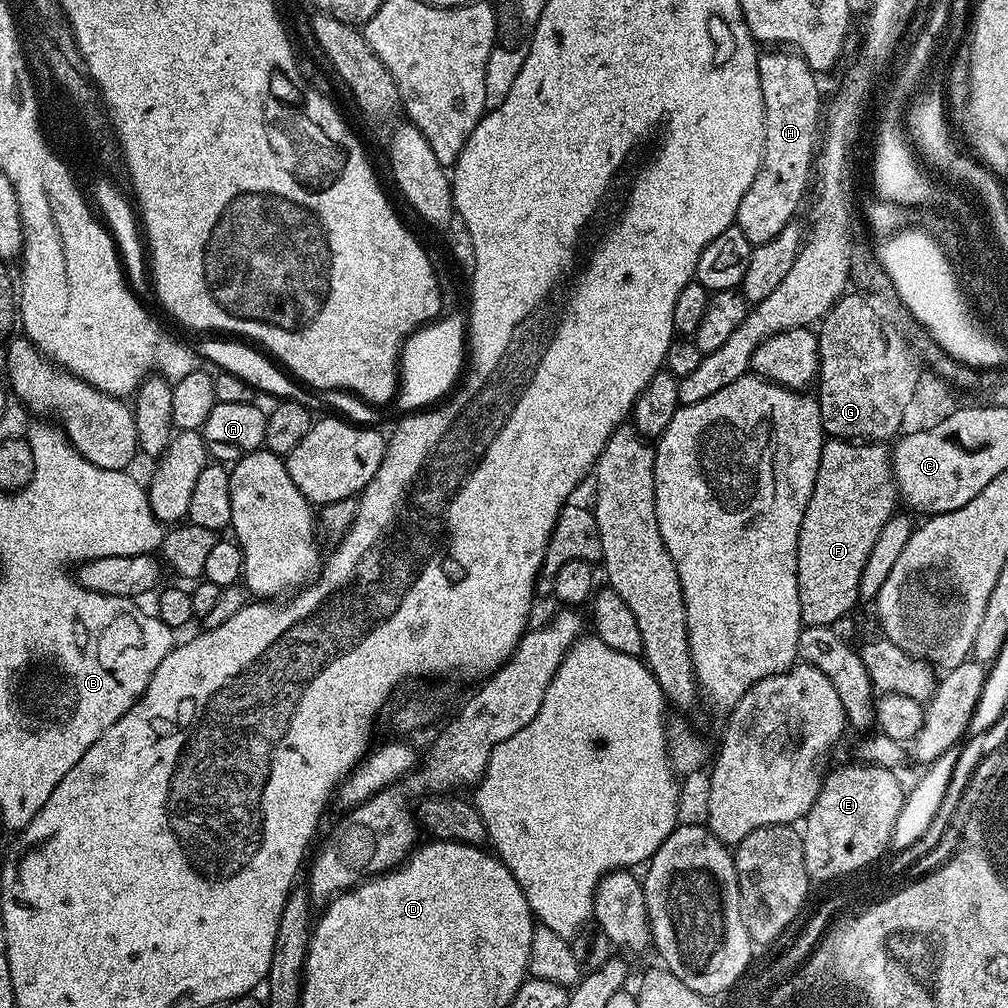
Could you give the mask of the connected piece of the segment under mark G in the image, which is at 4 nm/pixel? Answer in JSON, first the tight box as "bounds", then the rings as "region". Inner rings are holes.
{"bounds":[815,287,934,442],"region":[[[891,287],[851,292],[841,296],[819,321],[820,392],[815,393],[815,398],[820,405],[822,426],[829,437],[857,442],[888,442],[902,429],[906,406],[914,395],[920,376],[926,371],[924,352],[934,348],[934,340]]]}

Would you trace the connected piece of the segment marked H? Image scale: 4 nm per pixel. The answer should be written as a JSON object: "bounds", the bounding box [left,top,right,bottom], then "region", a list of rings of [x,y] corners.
{"bounds":[735,50,822,246],"region":[[[764,50],[759,53],[758,78],[764,107],[764,149],[762,162],[750,190],[738,202],[735,227],[746,234],[754,246],[770,242],[793,221],[804,190],[814,174],[814,155],[818,150],[818,127],[822,122],[817,73],[795,50]]]}

